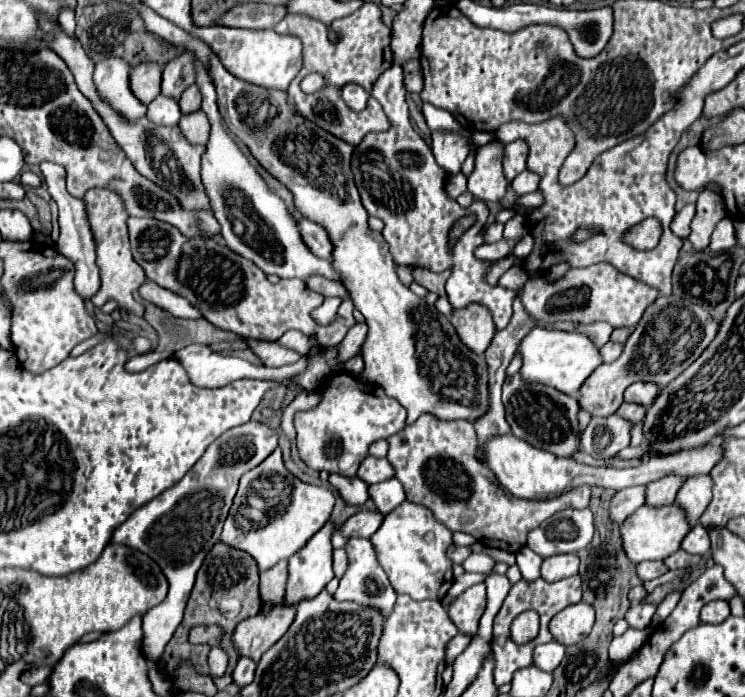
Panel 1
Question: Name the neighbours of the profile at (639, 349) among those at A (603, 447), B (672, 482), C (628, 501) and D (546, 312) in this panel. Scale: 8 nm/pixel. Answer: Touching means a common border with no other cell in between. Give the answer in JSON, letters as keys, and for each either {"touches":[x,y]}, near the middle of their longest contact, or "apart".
{"A":{"touches":[602,416]},"B":"apart","C":"apart","D":{"touches":[643,312]}}

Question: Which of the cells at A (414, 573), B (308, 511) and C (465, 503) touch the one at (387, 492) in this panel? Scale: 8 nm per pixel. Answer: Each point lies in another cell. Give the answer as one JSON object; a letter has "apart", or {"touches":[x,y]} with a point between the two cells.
{"A":{"touches":[395,507]},"B":"apart","C":{"touches":[402,486]}}

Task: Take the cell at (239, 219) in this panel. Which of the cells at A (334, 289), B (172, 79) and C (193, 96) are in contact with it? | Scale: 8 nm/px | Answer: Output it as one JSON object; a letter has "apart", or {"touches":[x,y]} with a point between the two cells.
{"A":{"touches":[322,277]},"B":{"touches":[194,70]},"C":{"touches":[200,94]}}

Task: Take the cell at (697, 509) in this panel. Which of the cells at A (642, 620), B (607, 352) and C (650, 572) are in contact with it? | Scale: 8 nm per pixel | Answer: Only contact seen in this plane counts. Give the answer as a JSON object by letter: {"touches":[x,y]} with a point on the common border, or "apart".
{"A":"apart","B":"apart","C":"apart"}

